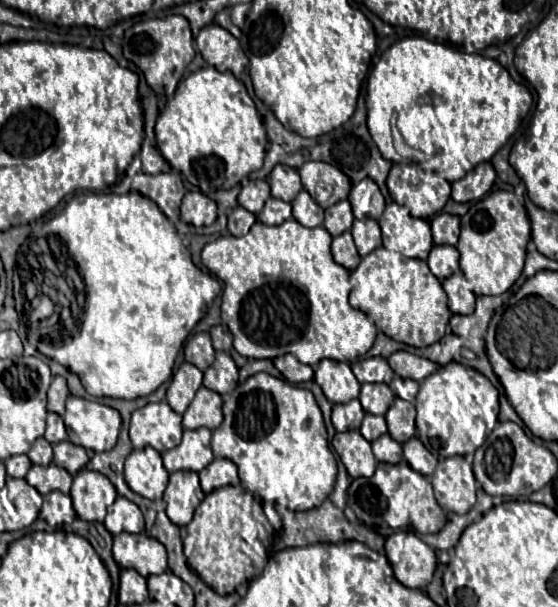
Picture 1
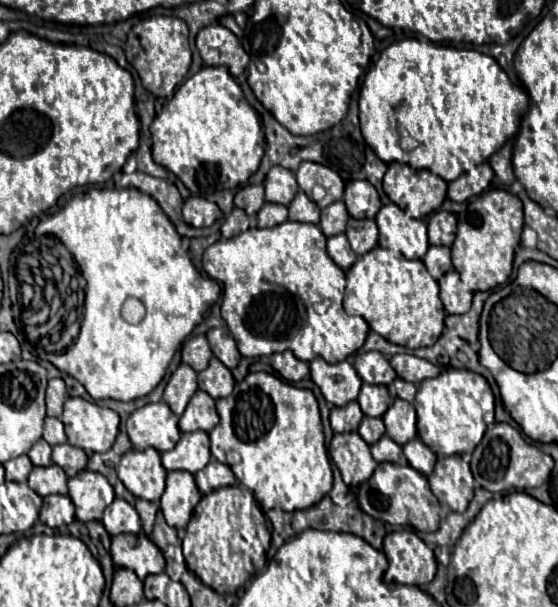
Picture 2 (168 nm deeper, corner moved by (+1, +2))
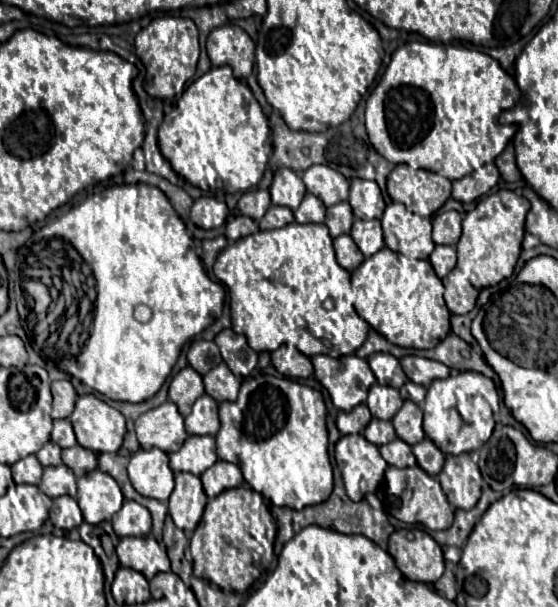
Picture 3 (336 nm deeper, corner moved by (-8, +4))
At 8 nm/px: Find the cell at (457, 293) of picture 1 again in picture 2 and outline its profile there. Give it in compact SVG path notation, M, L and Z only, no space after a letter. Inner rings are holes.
M450 270L440 280L440 300L448 314L466 314L472 304L472 292L462 288L458 272Z

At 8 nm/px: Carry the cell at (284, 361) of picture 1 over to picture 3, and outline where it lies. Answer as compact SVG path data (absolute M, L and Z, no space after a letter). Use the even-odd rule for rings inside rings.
M281 346L271 354L275 370L287 378L309 378L313 374L311 360L301 354L295 346Z

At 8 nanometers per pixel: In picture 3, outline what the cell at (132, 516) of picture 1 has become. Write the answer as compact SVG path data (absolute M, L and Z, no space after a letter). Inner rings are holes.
M127 500L111 524L117 536L145 536L151 532L151 514L145 506Z

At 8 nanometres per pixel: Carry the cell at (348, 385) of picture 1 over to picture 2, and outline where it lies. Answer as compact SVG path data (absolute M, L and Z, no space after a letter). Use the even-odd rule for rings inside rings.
M314 358L310 362L310 374L314 384L322 390L326 402L330 402L332 406L344 406L356 400L362 386L356 370L346 360L328 364L322 358Z

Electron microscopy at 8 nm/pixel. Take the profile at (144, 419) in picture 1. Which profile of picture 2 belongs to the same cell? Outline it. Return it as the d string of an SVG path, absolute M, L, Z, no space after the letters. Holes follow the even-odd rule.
M166 402L146 404L134 410L126 426L130 442L136 450L152 446L158 452L166 452L180 440L178 416L168 408Z

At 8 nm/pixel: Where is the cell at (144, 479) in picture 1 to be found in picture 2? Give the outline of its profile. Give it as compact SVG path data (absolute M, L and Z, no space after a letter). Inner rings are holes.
M154 448L126 452L118 464L118 476L138 498L154 502L160 500L164 492L166 470L162 468L160 454Z

